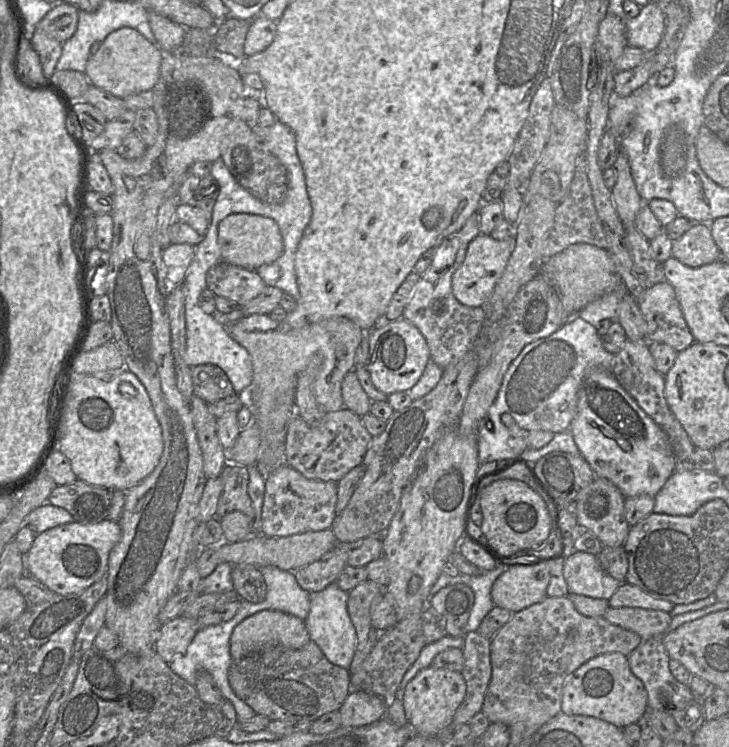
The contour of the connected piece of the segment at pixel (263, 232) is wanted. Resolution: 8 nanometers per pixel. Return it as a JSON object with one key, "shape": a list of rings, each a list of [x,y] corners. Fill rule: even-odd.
{"shape":[[[232,213],[218,225],[218,244],[221,261],[256,270],[264,264],[277,260],[283,253],[284,244],[278,224],[275,220],[251,213]]]}

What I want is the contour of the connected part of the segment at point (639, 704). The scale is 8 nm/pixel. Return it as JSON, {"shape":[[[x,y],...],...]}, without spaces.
{"shape":[[[619,653],[598,655],[569,674],[562,691],[562,713],[592,716],[623,728],[637,724],[648,710],[648,693],[643,682],[631,671],[628,657]]]}

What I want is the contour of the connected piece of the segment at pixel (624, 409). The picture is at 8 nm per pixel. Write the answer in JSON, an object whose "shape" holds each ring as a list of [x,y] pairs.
{"shape":[[[599,367],[588,369],[578,391],[576,415],[569,431],[594,475],[609,480],[625,498],[639,495],[655,497],[674,473],[675,457],[667,435],[645,414],[610,371]]]}

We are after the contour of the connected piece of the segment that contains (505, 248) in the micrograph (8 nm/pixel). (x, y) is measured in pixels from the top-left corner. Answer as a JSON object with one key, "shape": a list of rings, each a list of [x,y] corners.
{"shape":[[[482,233],[477,235],[468,244],[462,264],[452,275],[451,286],[454,297],[465,306],[481,307],[492,293],[514,248],[515,237],[496,240],[490,235]]]}

